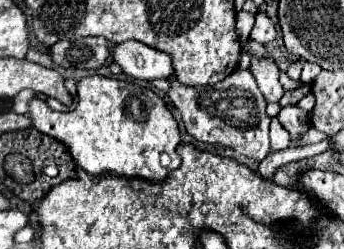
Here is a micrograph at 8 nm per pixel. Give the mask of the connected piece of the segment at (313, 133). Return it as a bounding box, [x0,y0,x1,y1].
[298,117,326,145]

